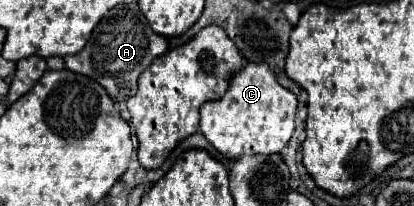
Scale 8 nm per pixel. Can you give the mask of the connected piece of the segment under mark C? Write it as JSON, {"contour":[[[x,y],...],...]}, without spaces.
{"contour":[[[246,63],[246,67],[232,77],[226,95],[220,101],[210,101],[200,109],[200,131],[226,159],[274,155],[288,145],[294,133],[296,103],[294,93],[276,81],[268,65]]]}

